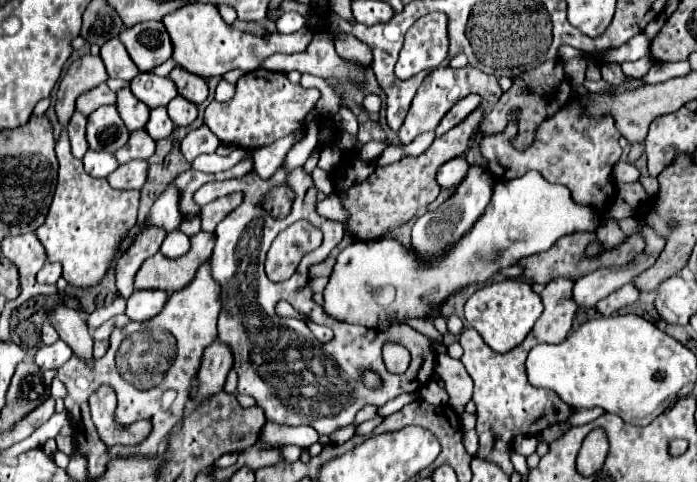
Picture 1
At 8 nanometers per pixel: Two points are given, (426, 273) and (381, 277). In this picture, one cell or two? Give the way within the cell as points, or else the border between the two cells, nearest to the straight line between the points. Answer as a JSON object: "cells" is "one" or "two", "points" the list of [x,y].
{"cells":"one","points":[[404,274]]}

